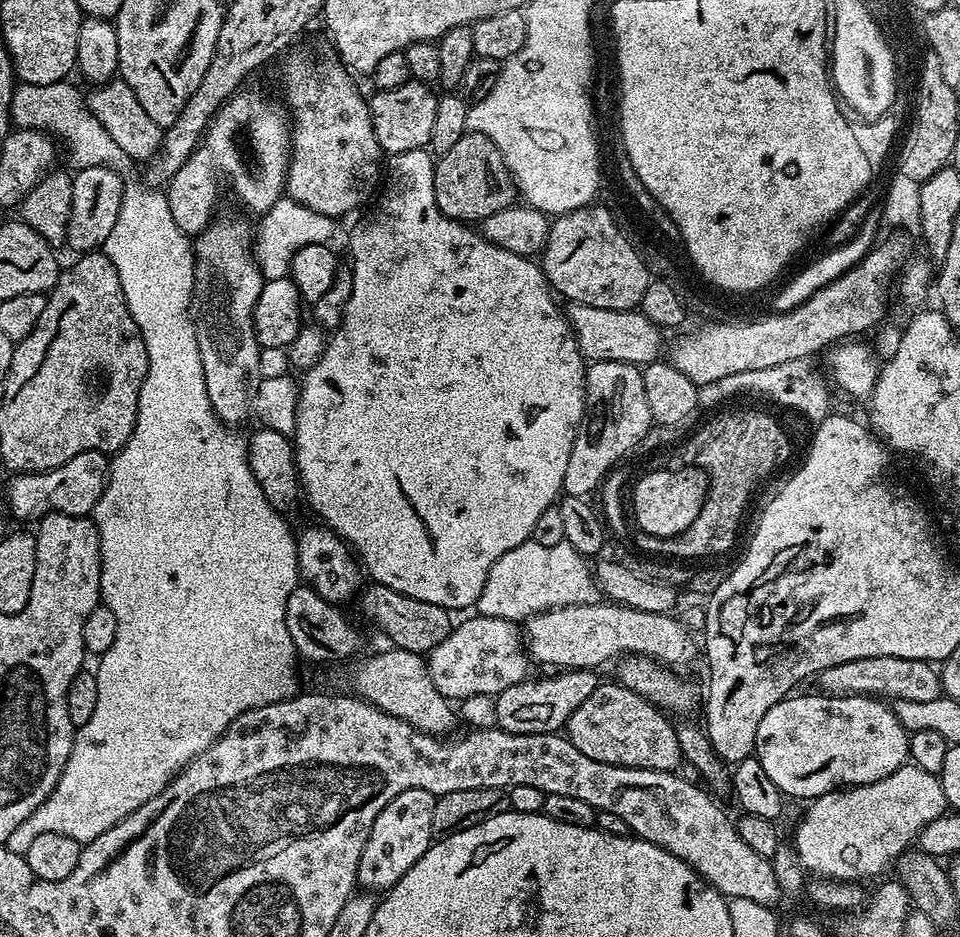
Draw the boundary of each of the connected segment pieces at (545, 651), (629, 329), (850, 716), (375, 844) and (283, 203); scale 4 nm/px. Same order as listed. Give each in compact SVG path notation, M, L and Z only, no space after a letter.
M615 602L575 604L529 616L522 628L522 639L535 663L537 660L540 664L553 664L556 670L596 670L607 660L625 656L649 656L666 668L684 670L680 668L690 667L696 656L698 660L698 640L674 617L634 610Z
M569 303L566 308L568 323L580 347L580 353L585 361L595 362L626 362L643 366L661 359L660 336L661 329L657 328L650 318L646 318L638 310L606 310L589 304Z
M792 694L783 700L779 700L770 710L766 710L766 718L762 718L762 722L758 726L758 738L756 739L756 751L754 753L756 759L762 762L762 770L766 770L767 776L774 781L774 786L778 786L778 790L784 793L785 797L792 798L797 796L804 802L811 802L817 796L826 794L833 790L843 789L845 786L855 786L857 784L873 784L882 778L886 778L890 774L894 774L894 770L898 770L909 759L908 754L908 737L909 733L902 726L902 722L898 722L895 711L891 707L888 708L883 699L873 698L870 696L830 696L827 694L815 694L816 696L796 696L800 694Z
M411 788L398 798L394 798L374 818L374 826L368 835L362 858L358 862L357 885L372 894L380 894L393 888L400 881L402 874L426 854L429 844L433 843L434 806L436 797L421 788Z
M282 198L274 202L269 212L259 217L260 225L254 228L254 251L260 272L266 278L284 278L289 275L292 259L302 246L328 244L336 232L337 221L326 214L318 214L296 200Z

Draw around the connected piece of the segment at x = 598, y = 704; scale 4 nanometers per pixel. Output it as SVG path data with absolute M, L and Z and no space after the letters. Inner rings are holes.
M619 682L612 684L599 683L593 694L582 702L574 714L565 724L564 730L572 745L586 757L598 762L606 762L608 765L622 765L627 768L652 769L659 772L670 772L679 769L683 756L681 747L678 746L676 727L668 722L667 715L657 706L649 703L647 699L630 690Z

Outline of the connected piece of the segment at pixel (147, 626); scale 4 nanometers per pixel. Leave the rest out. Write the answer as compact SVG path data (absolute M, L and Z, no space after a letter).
M143 182L123 185L120 216L114 223L110 236L102 245L105 256L109 256L112 265L118 270L118 278L122 286L122 294L126 306L136 323L136 329L144 340L148 355L148 373L142 382L142 390L138 398L138 414L134 422L134 430L130 438L111 457L108 466L108 481L104 487L102 498L90 513L90 519L96 525L100 539L100 599L118 618L118 634L114 637L114 646L99 657L94 671L98 682L98 703L94 706L94 715L86 726L75 729L70 758L60 775L60 781L54 790L10 834L7 848L12 852L24 853L30 850L30 842L38 838L38 834L66 834L66 838L74 838L87 842L98 838L110 826L122 822L134 810L138 810L150 798L154 798L173 776L190 763L195 756L200 756L220 735L246 710L261 708L274 702L289 700L297 695L300 680L296 677L296 660L298 653L290 638L290 630L286 630L286 600L298 587L300 580L300 563L296 557L296 536L288 529L283 515L277 512L262 494L258 482L248 465L248 446L245 437L240 437L236 430L225 426L216 416L206 394L206 382L202 370L202 358L196 345L196 325L190 311L192 307L192 290L196 287L196 257L192 255L193 241L184 235L178 226L174 226L174 218L170 218L170 206L167 195L155 187Z

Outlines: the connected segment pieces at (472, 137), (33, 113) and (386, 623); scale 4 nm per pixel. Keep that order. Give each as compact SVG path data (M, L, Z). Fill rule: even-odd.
M465 132L447 154L435 161L434 198L442 215L461 222L479 222L490 214L509 207L517 199L516 185L504 164L502 154L477 132Z
M59 80L53 84L17 83L12 89L10 102L11 123L16 128L37 128L47 132L53 138L59 138L68 147L68 156L76 163L77 169L86 167L108 167L117 173L130 164L127 154L106 134L106 126L98 122L98 118L88 109L82 99L82 92L68 80ZM61 136L61 137L60 137Z
M375 582L369 583L369 585L369 588L367 585L359 593L360 608L370 623L377 624L392 639L391 643L395 647L427 654L433 652L452 633L454 619L452 620L453 613L449 609L434 606L434 602L422 602L418 598L398 594Z

